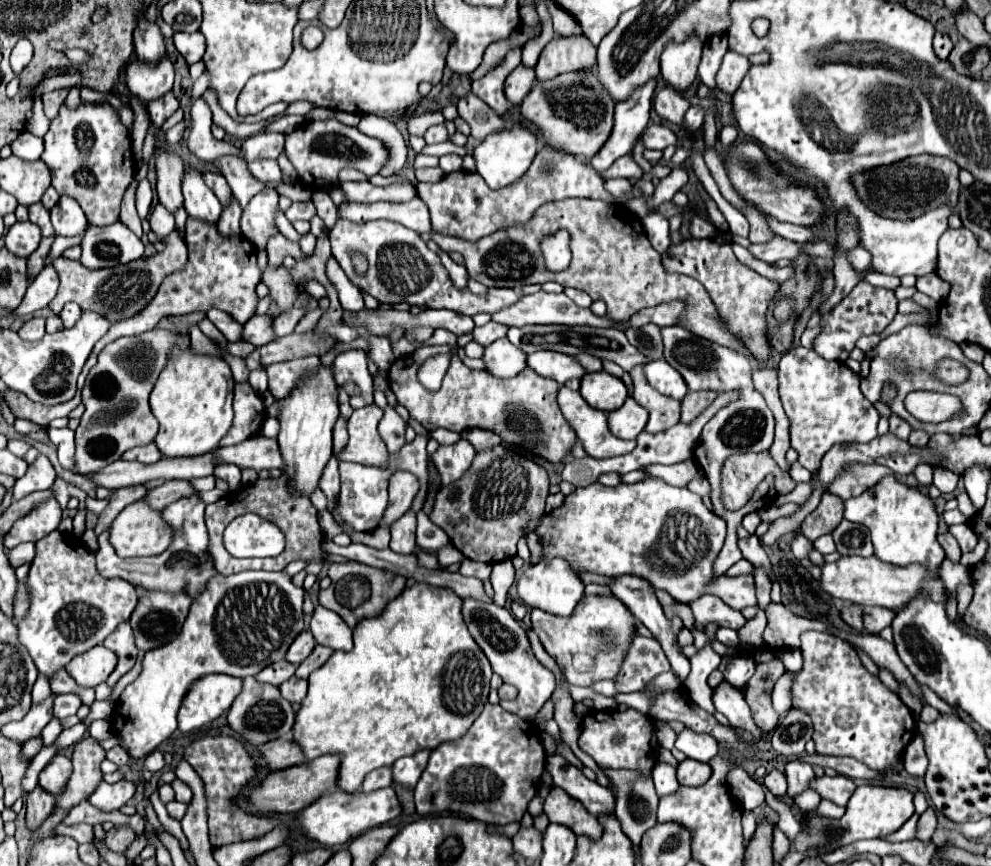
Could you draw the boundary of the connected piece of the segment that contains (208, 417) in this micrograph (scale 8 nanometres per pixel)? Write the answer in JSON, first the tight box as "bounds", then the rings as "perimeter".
{"bounds":[150,345,234,457],"perimeter":[[[174,345],[170,351],[170,359],[166,367],[162,369],[154,385],[154,391],[150,395],[152,413],[160,423],[156,445],[162,451],[162,455],[164,457],[192,457],[192,455],[204,455],[208,451],[218,449],[220,439],[228,433],[230,423],[232,423],[232,391],[234,391],[234,379],[232,379],[228,363],[222,357],[196,355],[192,347]]]}

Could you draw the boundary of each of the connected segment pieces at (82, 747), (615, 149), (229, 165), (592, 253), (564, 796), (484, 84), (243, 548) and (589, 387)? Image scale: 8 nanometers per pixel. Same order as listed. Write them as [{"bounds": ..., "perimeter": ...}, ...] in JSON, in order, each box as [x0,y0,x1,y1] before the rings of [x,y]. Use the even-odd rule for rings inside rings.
[{"bounds":[56,737,106,809],"perimeter":[[[92,737],[82,739],[80,743],[74,745],[74,755],[72,755],[72,765],[74,773],[66,785],[66,795],[60,795],[56,799],[56,807],[60,809],[72,809],[80,801],[88,799],[92,791],[98,787],[102,781],[102,771],[100,763],[106,758],[106,751],[100,747],[100,743]]]},{"bounds":[590,79,656,173],"perimeter":[[[650,79],[650,83],[638,87],[638,91],[634,91],[634,95],[626,99],[626,103],[616,103],[612,135],[606,141],[606,145],[590,159],[590,165],[598,173],[604,173],[618,157],[630,153],[636,137],[648,125],[648,113],[654,89],[656,89],[656,79]]]},{"bounds":[214,157,284,207],"perimeter":[[[222,157],[220,161],[214,163],[218,167],[218,171],[226,177],[232,193],[236,195],[236,199],[240,201],[242,207],[248,205],[248,201],[258,193],[258,191],[264,191],[264,189],[276,189],[280,183],[284,181],[278,181],[278,183],[258,183],[254,179],[254,175],[250,175],[250,169],[248,165],[238,159],[238,157]]]},{"bounds":[432,199,748,355],"perimeter":[[[596,199],[550,201],[538,207],[534,219],[530,219],[526,227],[508,227],[496,231],[490,237],[484,237],[478,243],[468,243],[438,233],[432,233],[432,237],[444,251],[462,253],[470,277],[486,287],[522,289],[524,285],[532,283],[556,281],[562,287],[576,287],[586,291],[592,299],[602,299],[608,305],[608,317],[614,321],[628,321],[644,307],[682,301],[686,303],[686,311],[682,313],[682,319],[678,319],[680,327],[686,327],[690,333],[718,345],[740,349],[744,355],[748,355],[744,345],[734,335],[730,335],[730,331],[726,331],[728,327],[714,311],[714,303],[710,301],[702,283],[686,275],[666,273],[660,261],[660,253],[650,245],[640,217],[620,203],[608,205]],[[560,229],[570,233],[572,261],[566,271],[546,271],[540,243],[546,235]]]},{"bounds":[544,787,602,839],"perimeter":[[[554,787],[550,795],[544,801],[544,813],[548,815],[550,823],[560,823],[570,827],[576,835],[586,835],[590,839],[602,837],[602,825],[600,821],[586,811],[586,807],[570,797],[566,791]]]},{"bounds":[472,49,520,115],"perimeter":[[[520,49],[508,51],[508,55],[506,55],[506,59],[504,59],[504,63],[500,67],[496,67],[494,71],[490,71],[482,79],[472,81],[474,95],[478,95],[498,115],[502,115],[508,109],[508,101],[504,97],[504,79],[508,77],[508,73],[516,65],[520,65]]]},{"bounds":[224,513,286,557],"perimeter":[[[248,513],[236,517],[226,527],[224,547],[230,555],[266,557],[266,555],[280,555],[286,547],[286,539],[272,521]]]},{"bounds":[580,371,628,413],"perimeter":[[[606,371],[586,373],[580,383],[580,395],[584,397],[586,403],[590,403],[590,407],[600,409],[604,413],[622,407],[622,403],[628,397],[624,383]]]}]

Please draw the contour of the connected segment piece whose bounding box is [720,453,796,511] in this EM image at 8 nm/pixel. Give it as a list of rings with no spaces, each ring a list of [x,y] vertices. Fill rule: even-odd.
[[[742,453],[732,455],[722,465],[722,505],[728,511],[736,511],[750,501],[750,495],[762,483],[762,479],[774,473],[776,489],[780,495],[790,493],[796,483],[788,473],[784,473],[770,453]]]

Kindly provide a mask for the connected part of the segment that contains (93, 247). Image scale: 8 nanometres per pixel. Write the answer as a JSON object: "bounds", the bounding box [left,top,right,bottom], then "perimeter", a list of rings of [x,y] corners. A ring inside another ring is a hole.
{"bounds":[80,221,144,269],"perimeter":[[[120,221],[106,227],[90,227],[82,241],[80,261],[88,269],[116,267],[140,259],[144,253],[142,241]]]}

